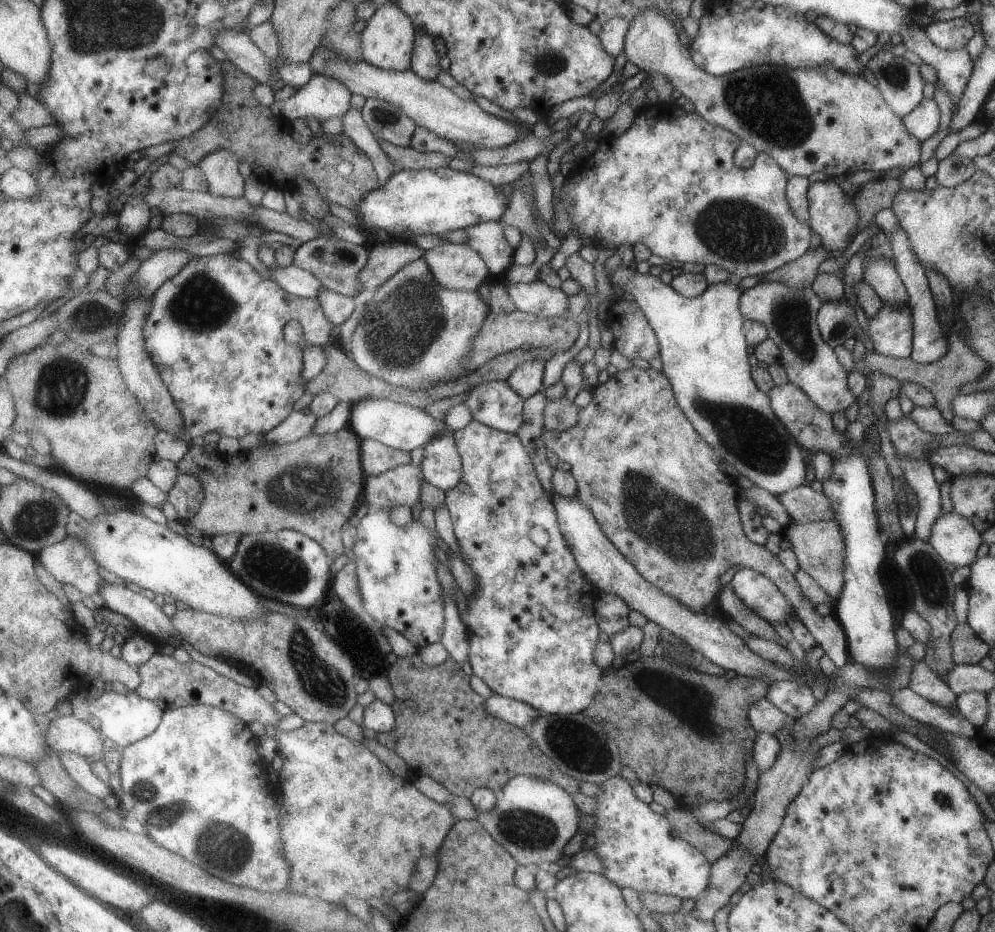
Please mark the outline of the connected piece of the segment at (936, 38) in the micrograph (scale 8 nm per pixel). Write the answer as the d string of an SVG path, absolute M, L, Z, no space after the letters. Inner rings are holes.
M968 18L934 21L925 29L928 38L942 50L965 48L975 35L974 26Z

